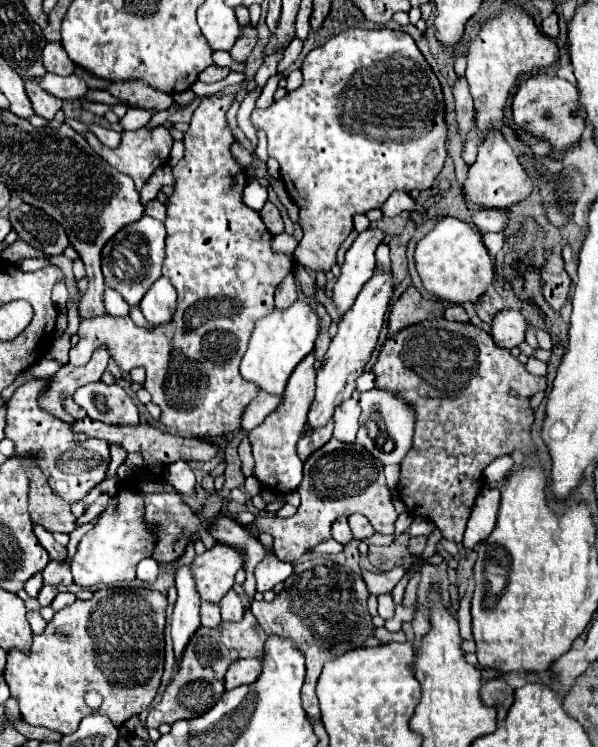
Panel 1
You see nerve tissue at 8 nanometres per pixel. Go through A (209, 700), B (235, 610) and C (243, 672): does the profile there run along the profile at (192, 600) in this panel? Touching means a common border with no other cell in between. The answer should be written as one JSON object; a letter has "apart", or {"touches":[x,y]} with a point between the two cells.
{"A":{"touches":[187,643]},"B":"apart","C":"apart"}

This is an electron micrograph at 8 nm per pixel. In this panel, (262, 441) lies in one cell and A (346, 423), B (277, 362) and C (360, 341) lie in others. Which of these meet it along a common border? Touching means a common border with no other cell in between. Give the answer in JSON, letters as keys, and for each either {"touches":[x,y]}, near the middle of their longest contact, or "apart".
{"A":"apart","B":{"touches":[294,369]},"C":{"touches":[312,401]}}

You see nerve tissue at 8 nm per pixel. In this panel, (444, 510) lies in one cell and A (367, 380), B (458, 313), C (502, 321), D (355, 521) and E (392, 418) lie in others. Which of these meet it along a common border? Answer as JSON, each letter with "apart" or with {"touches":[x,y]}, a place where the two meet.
{"A":{"touches":[375,377]},"B":{"touches":[455,320]},"C":{"touches":[496,343]},"D":"apart","E":{"touches":[412,409]}}

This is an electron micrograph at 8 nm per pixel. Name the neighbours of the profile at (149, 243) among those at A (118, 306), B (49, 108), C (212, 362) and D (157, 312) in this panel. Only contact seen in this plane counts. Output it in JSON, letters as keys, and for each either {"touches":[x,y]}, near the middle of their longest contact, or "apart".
{"A":{"touches":[120,295]},"B":"apart","C":{"touches":[165,248]},"D":{"touches":[148,289]}}

